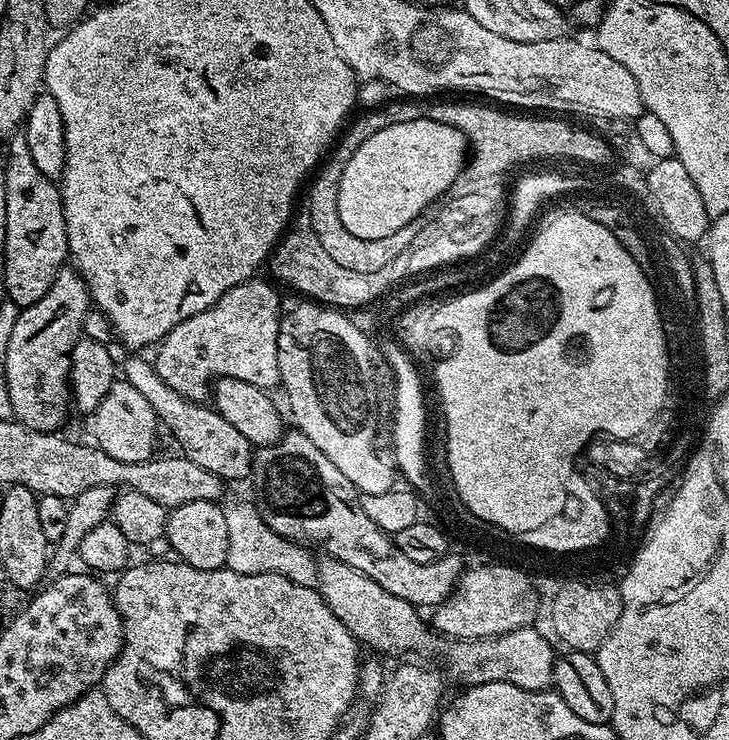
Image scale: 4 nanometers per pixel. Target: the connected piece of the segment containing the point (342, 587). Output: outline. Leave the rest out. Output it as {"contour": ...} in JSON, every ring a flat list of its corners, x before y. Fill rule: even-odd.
{"contour":[[331,558,319,561,318,591,338,622,342,622,346,630,350,630,354,639,361,645,369,644,376,652,400,656,396,658,407,657,404,656,407,652,413,652,416,655,413,657,424,658,420,656,432,656,440,651,440,656,448,667,447,675,452,675,460,686,510,682,531,692,543,692,553,687,552,675,558,656,557,653,552,653,553,641,539,627,510,630,501,636,487,636,481,640,447,640,433,631,425,617,424,620,420,617,423,615,416,605,396,598,394,594,390,594,390,590,378,586,374,578,366,578,366,574,354,570,354,566,346,566,346,562]]}

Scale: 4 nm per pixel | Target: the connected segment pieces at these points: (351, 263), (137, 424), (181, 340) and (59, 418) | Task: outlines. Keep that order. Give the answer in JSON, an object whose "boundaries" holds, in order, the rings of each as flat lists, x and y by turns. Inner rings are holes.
{"boundaries":[[[326,160,321,170,322,172,315,178,308,192,309,204,306,205,306,211,310,216,312,228,318,241,331,259,335,259,339,265,358,271,358,273,371,273,381,270,391,260,396,259,403,250,410,247,418,238,418,235,425,230,420,228,412,219,406,226,395,231,394,234,388,235,386,238,357,238,350,231,346,230,346,226,343,225,342,218,340,218,338,213,338,190,341,186,342,174,346,170,346,164,331,164,331,162]],[[123,378,114,380,96,411,91,413,90,420,92,420,92,432,96,435,94,437,96,447,106,450,110,458,118,458,118,462,146,462,153,459,157,451,155,450,156,427,158,428,156,412,150,406,150,402,146,402,146,398,142,398,142,394,138,394,138,390,130,386,128,380]],[[253,278,226,290,202,314,178,322,155,349,156,372,178,394,188,400,204,402,209,399,210,385,217,378,242,378,265,390,280,384,278,366,278,334,280,333,280,296,271,279]],[[65,266,61,268,60,272,54,278,54,282,50,286,50,290,46,290,46,294,42,294,42,298,38,298,38,302,34,302,30,306,26,306,20,310,18,314,18,322,14,322,14,330,10,334,10,346,6,346,6,390,10,394,10,406,12,407,12,414,15,419,19,420,21,424,25,424,27,428,33,428,39,432,56,432,64,424,64,419,68,416,68,408,73,403,72,385,69,383,69,376,71,374,71,352,78,339,82,336,84,331,84,319,90,310,92,304,92,296,88,293,88,287,83,278,80,277,79,272,75,267]]]}

